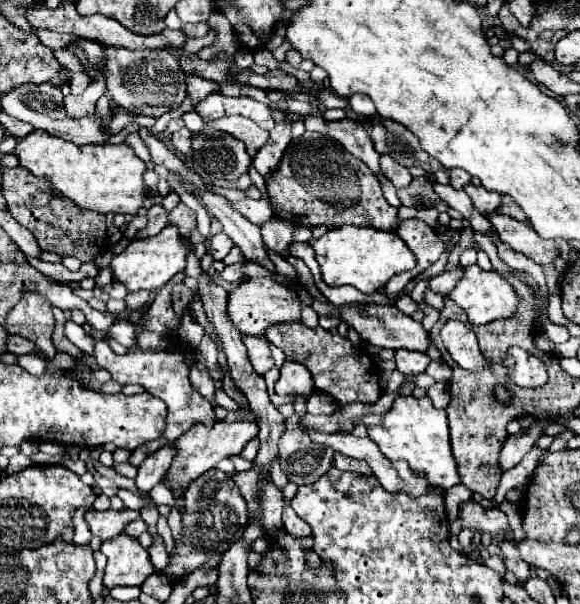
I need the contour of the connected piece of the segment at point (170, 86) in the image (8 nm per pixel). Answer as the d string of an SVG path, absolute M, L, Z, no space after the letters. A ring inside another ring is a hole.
M68 44L66 46L82 64L84 72L88 74L90 82L96 80L98 72L104 74L106 80L106 92L108 98L112 98L112 102L132 114L142 114L142 116L152 116L158 118L164 112L170 112L174 108L178 108L182 104L182 100L186 98L186 74L182 72L178 60L164 52L164 50L146 50L146 52L130 52L124 48L114 48L114 46L106 46L104 48L104 64L102 68L94 68L94 64L88 60L88 56L84 56L84 52L80 52L80 46L76 44Z

